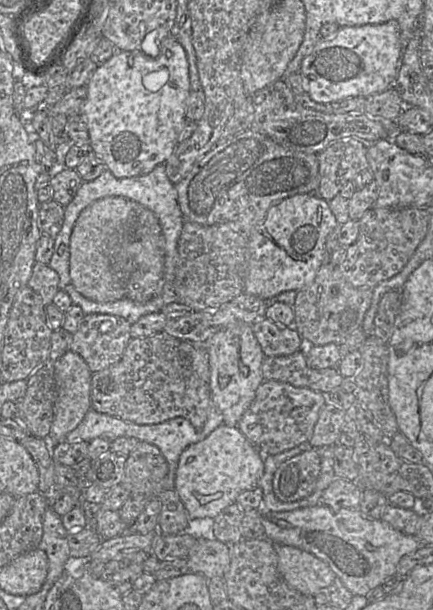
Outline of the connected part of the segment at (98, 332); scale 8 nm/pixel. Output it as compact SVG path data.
M87 314L78 330L72 334L70 349L77 353L94 374L120 360L126 346L131 340L131 324L122 317L108 314Z

